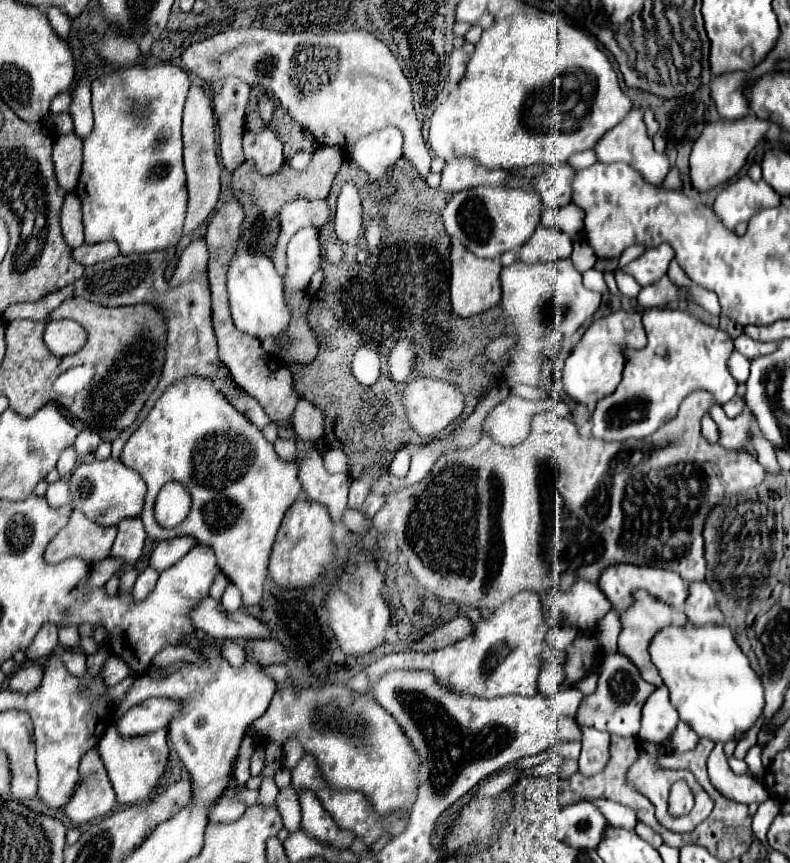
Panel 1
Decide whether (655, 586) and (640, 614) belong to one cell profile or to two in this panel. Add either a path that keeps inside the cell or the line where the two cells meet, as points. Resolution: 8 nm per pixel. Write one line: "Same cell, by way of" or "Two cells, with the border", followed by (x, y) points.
Two cells, with the border (621, 614), (629, 611), (630, 606), (635, 604), (634, 596), (638, 592), (648, 593), (651, 597), (668, 605)

